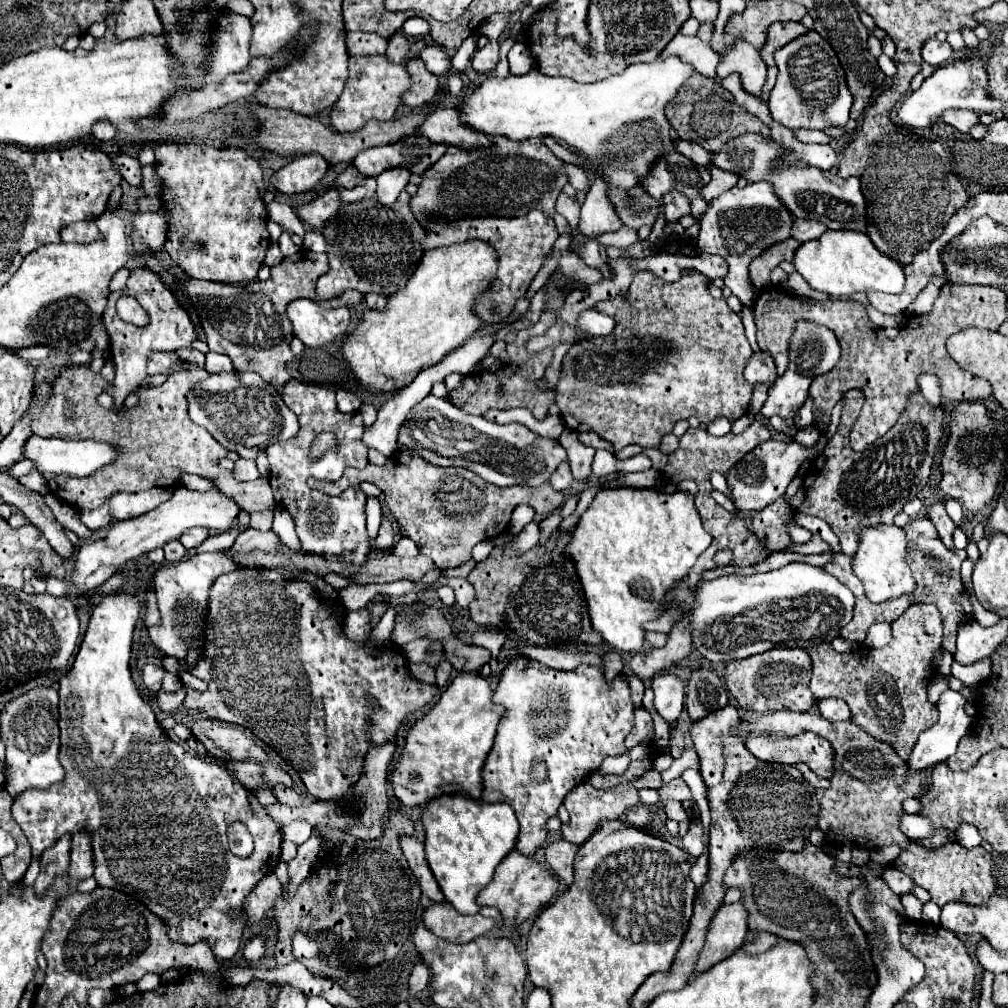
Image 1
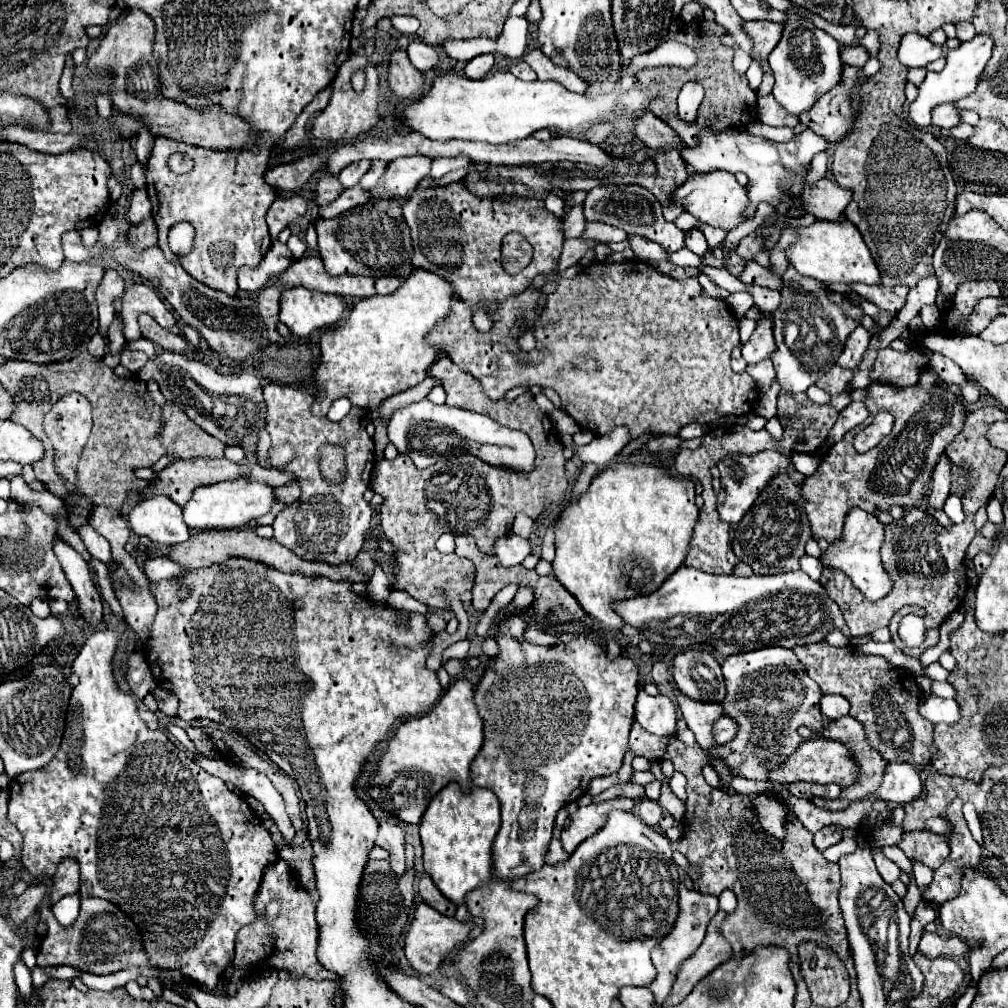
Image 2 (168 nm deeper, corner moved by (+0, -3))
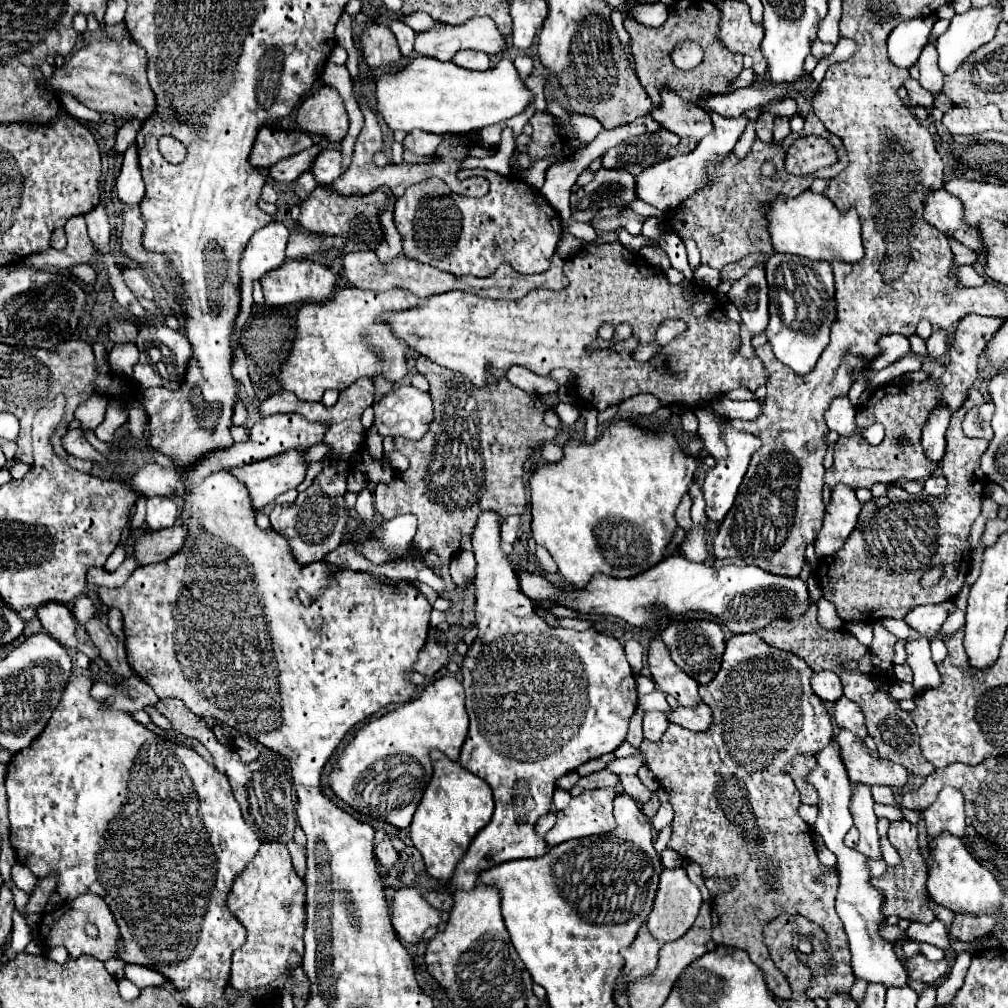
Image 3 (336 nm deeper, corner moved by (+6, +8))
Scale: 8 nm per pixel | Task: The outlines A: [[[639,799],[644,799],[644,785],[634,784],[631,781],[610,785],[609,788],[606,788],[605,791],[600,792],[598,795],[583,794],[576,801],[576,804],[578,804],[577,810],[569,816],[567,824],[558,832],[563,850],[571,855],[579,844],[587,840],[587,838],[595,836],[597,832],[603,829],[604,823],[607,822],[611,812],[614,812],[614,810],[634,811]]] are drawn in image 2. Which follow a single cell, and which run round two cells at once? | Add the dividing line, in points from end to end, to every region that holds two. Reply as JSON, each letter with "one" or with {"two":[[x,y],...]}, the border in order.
{"A":{"two":[[636,800],[626,796],[618,796],[578,806]]}}

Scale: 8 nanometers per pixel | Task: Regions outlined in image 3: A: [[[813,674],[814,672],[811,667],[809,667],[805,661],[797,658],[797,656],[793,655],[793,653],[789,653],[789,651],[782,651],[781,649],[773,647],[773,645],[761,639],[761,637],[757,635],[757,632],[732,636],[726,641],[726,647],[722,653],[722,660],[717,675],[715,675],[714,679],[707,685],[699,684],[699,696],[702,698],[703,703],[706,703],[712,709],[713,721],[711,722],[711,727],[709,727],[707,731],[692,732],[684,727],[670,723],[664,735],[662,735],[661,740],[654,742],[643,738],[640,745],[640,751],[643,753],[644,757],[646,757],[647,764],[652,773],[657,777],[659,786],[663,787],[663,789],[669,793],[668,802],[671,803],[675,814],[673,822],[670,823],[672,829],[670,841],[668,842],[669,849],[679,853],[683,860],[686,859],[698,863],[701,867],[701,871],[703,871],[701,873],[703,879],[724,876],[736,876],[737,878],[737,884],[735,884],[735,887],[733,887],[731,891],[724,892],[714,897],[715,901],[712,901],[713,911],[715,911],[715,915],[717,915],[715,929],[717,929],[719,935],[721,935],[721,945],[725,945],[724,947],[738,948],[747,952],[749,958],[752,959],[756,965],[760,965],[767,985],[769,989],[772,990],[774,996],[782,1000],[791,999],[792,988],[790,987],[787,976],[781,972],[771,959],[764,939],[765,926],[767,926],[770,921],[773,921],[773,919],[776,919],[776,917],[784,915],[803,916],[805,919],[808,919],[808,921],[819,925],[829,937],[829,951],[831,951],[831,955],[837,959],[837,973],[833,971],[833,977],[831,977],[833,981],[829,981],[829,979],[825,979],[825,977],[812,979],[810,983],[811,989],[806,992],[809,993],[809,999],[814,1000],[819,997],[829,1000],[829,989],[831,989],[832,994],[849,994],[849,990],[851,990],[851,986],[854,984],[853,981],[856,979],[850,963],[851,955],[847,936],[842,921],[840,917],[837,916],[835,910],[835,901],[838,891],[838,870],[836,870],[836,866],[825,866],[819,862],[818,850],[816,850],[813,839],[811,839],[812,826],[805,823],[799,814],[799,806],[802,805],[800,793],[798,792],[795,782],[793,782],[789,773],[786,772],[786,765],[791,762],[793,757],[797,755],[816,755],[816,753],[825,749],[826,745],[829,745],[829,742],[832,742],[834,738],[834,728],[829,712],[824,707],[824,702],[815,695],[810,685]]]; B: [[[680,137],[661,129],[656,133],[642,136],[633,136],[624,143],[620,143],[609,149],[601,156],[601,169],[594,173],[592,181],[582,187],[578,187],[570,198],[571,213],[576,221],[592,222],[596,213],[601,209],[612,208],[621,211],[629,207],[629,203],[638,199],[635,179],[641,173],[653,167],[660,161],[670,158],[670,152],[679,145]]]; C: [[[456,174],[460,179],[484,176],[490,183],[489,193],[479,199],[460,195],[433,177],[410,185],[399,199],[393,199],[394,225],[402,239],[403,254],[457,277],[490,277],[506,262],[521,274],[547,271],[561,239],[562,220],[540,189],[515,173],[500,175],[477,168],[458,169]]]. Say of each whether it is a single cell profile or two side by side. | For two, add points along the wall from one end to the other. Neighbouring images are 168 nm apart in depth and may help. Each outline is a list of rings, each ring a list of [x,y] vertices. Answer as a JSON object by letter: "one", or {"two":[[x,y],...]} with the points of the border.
{"A":"one","B":{"two":[[601,168],[615,168],[628,171],[635,178]]},"C":"one"}

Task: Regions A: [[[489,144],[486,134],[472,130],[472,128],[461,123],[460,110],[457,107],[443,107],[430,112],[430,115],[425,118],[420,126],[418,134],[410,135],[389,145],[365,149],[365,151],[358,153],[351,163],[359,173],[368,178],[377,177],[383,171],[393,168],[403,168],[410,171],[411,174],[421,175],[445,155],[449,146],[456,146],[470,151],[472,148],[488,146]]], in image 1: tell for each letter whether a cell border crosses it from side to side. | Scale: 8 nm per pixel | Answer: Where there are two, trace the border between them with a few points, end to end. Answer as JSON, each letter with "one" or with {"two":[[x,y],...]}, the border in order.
{"A":{"two":[[419,134],[424,135],[435,143],[448,143],[450,145]]}}

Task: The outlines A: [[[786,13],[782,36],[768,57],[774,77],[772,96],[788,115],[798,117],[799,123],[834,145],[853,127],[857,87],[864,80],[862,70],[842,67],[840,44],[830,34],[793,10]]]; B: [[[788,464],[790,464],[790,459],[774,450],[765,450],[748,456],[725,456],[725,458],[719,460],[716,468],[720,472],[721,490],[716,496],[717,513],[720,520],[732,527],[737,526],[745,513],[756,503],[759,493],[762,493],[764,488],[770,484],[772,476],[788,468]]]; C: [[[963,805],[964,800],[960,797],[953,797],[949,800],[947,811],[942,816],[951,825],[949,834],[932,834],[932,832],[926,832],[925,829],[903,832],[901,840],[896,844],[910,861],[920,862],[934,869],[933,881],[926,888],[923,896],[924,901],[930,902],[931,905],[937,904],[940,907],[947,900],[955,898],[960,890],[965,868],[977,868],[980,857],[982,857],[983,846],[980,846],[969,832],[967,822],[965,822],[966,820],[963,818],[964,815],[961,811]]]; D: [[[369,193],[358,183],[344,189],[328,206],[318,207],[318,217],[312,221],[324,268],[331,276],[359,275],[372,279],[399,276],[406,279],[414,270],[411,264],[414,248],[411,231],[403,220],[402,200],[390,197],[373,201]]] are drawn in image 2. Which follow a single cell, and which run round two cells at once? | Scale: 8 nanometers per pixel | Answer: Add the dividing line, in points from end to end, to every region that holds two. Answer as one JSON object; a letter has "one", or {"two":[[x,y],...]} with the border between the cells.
{"A":{"two":[[842,67],[839,82],[811,107],[797,116]]},"B":"one","C":{"two":[[946,835],[946,844],[949,851],[944,861],[934,869]]},"D":{"two":[[372,202],[351,207],[334,217],[318,217]]}}

